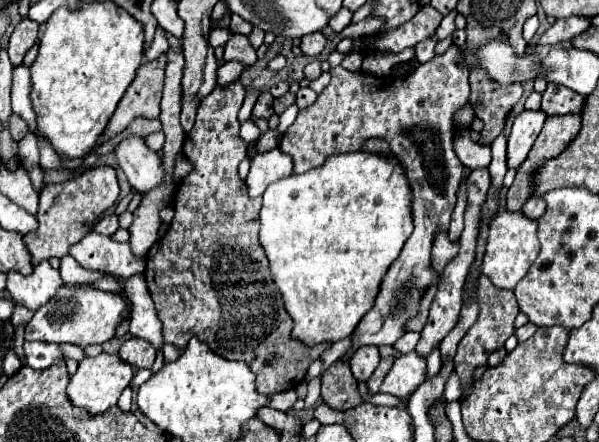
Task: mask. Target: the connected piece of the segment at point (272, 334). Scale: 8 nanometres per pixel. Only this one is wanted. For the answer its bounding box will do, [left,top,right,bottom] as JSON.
[146,80,330,394]

